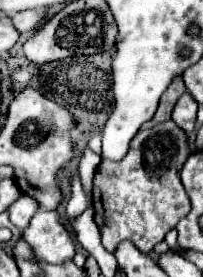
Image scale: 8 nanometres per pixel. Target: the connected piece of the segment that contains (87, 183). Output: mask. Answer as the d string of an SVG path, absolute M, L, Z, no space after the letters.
M86 149L86 153L82 155L82 161L80 161L80 179L82 179L84 191L88 193L90 201L92 201L92 179L94 179L98 163L100 163L100 157L96 153L92 153L90 149Z

